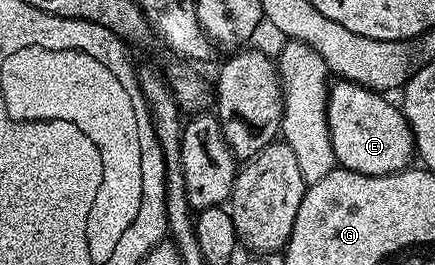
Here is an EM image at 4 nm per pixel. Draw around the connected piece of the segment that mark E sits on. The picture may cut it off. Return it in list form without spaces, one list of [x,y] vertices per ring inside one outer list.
[[[335,80],[329,86],[327,95],[328,131],[331,132],[332,150],[337,164],[343,169],[351,169],[369,177],[379,177],[389,173],[400,173],[415,160],[414,136],[406,117],[397,104],[390,102],[389,96],[374,93],[351,81]]]

